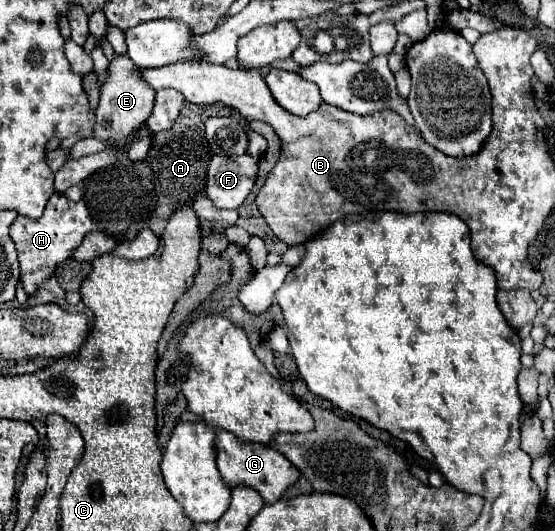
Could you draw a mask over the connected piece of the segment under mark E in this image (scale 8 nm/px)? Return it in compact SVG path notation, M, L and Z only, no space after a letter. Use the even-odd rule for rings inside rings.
M126 54L114 56L114 60L108 64L106 80L100 84L100 102L96 108L96 138L112 140L114 146L120 146L134 130L138 130L148 120L154 106L154 92L152 88L148 88L140 72L142 68L136 68L136 64L132 64Z

